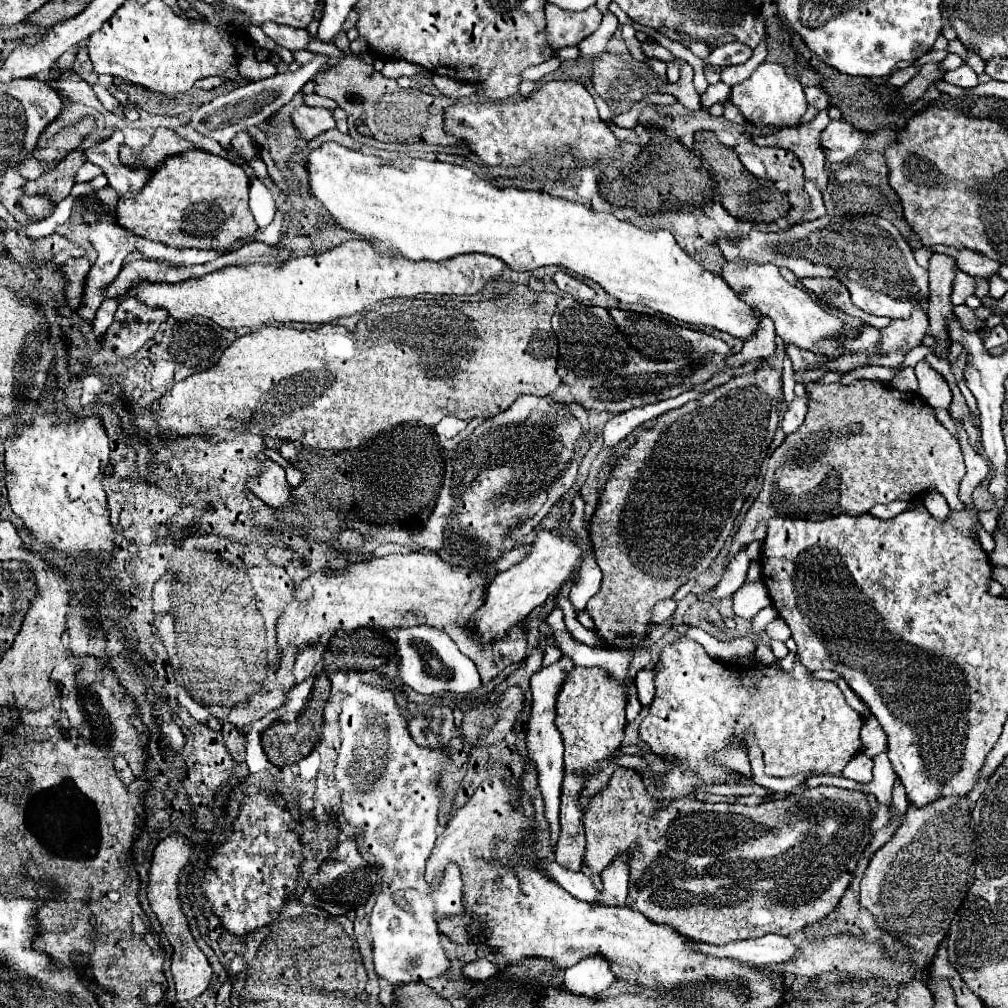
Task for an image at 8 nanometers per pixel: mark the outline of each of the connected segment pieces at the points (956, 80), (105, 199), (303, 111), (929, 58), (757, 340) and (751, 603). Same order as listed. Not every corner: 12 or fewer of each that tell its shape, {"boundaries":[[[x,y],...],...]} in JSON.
{"boundaries":[[[969,65],[945,73],[943,81],[957,87],[979,83]],[[107,185],[95,197],[115,215],[117,193]],[[293,109],[291,121],[303,141],[335,127],[329,109]],[[929,51],[921,55],[913,65],[939,63],[947,51]],[[763,319],[759,333],[747,341],[727,367],[767,359],[777,349],[775,327]],[[745,581],[733,593],[733,613],[753,619],[771,605],[761,581]]]}

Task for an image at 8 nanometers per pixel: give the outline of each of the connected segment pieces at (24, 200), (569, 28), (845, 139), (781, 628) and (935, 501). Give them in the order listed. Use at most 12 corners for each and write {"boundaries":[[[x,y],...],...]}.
{"boundaries":[[[23,195],[19,205],[31,221],[47,219],[53,203],[45,197]],[[545,5],[553,51],[597,31],[603,13]],[[831,121],[821,133],[827,169],[855,157],[867,133],[847,121]],[[775,617],[767,623],[769,639],[787,641],[791,635],[787,623]],[[937,491],[923,493],[925,509],[941,519],[949,519],[949,505]]]}

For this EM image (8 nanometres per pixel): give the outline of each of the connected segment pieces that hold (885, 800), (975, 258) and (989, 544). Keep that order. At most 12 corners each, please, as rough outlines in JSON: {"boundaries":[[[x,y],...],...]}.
{"boundaries":[[[877,755],[873,781],[860,784],[837,776],[831,786],[875,795],[879,805],[891,803],[895,775],[889,757]],[[935,245],[953,257],[961,271],[979,279],[999,271],[997,261],[969,249]],[[981,525],[975,529],[983,549],[991,553],[994,539]]]}

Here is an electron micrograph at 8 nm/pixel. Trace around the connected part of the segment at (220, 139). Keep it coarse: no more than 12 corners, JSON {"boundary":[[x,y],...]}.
{"boundary":[[317,53],[297,71],[241,85],[189,121],[231,149],[329,63]]}

